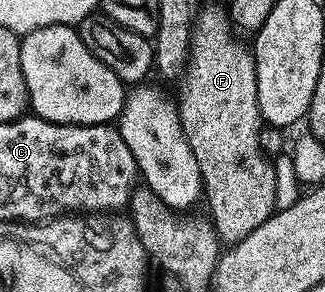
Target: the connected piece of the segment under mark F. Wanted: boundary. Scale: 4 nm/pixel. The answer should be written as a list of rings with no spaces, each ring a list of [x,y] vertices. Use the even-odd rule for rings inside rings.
[[[205,28],[192,33],[192,52],[187,67],[185,98],[179,102],[183,134],[199,162],[203,181],[203,194],[213,210],[211,223],[226,245],[234,246],[247,238],[257,226],[268,220],[277,203],[277,172],[265,161],[261,140],[257,131],[263,128],[259,102],[257,101],[257,71],[252,51],[240,48],[231,37],[217,28]]]

